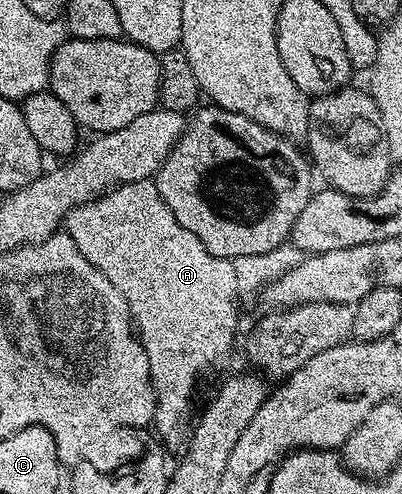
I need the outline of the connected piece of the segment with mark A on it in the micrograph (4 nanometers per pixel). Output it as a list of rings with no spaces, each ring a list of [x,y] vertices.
[[[151,179],[113,187],[88,203],[75,207],[65,220],[65,234],[73,237],[85,261],[92,263],[113,284],[117,293],[125,297],[138,341],[149,361],[151,388],[155,391],[153,428],[168,448],[177,446],[179,442],[180,446],[189,431],[187,418],[191,415],[191,394],[199,378],[206,371],[225,366],[235,347],[241,294],[232,260],[209,253],[209,249],[205,249],[205,245],[201,245],[201,241],[197,241],[197,237],[177,221],[177,217],[173,217],[169,205],[165,205]]]

